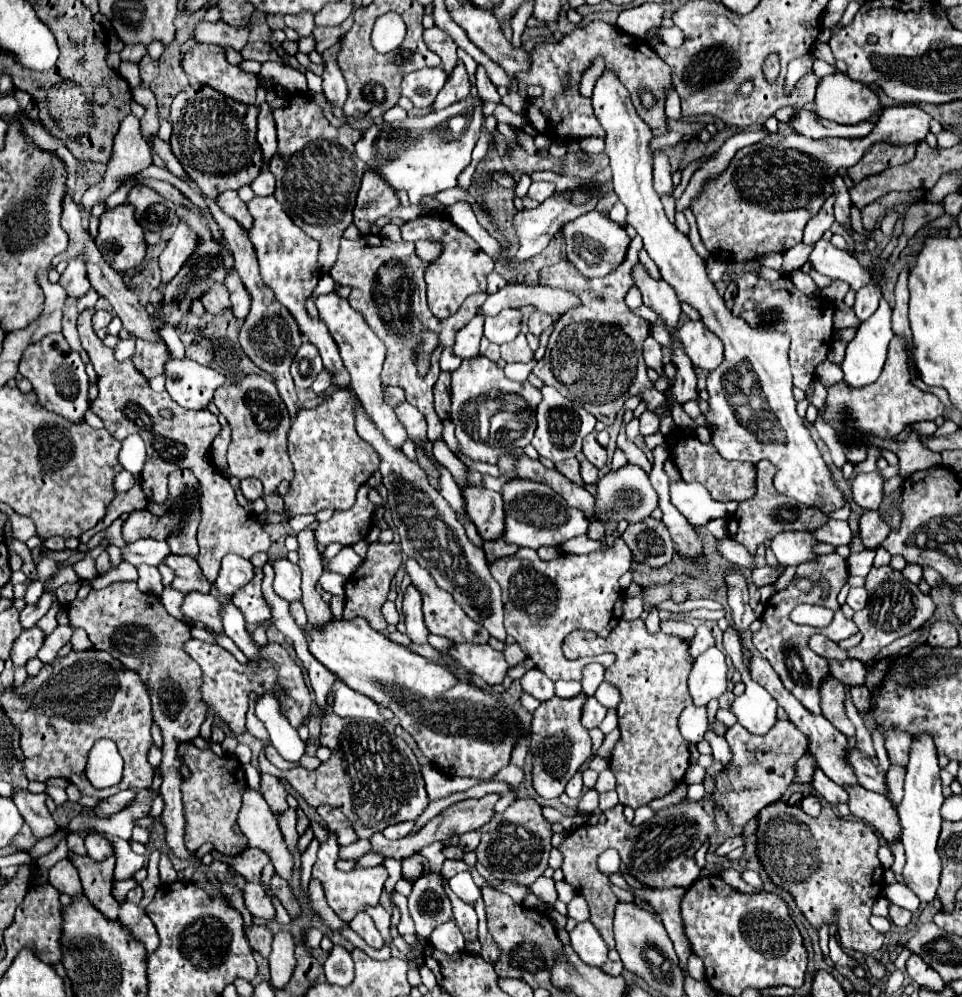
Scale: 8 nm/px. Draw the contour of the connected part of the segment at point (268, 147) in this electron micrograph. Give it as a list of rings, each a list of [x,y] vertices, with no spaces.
[[[269,104],[259,106],[257,142],[259,142],[261,152],[263,152],[263,164],[267,164],[277,152],[277,130],[275,130],[275,120],[273,120]]]

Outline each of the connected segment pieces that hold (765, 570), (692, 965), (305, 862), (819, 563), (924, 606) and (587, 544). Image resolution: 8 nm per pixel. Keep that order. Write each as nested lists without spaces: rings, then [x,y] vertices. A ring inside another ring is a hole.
[[[763,566],[763,568],[757,568],[757,570],[753,572],[753,582],[755,582],[757,586],[775,584],[775,582],[779,580],[779,576],[783,574],[783,570],[785,570],[785,566],[781,566],[781,568],[771,568],[771,566]]]
[[[691,954],[691,956],[689,956],[687,970],[689,970],[689,976],[693,976],[695,980],[703,980],[703,978],[705,978],[705,968],[703,968],[703,962],[701,962],[695,954]]]
[[[313,838],[311,844],[307,846],[307,850],[301,854],[301,882],[303,882],[303,890],[307,890],[307,884],[311,880],[311,868],[315,864],[317,850],[319,850],[319,842],[317,842],[317,838]]]
[[[823,554],[807,564],[801,564],[797,568],[797,576],[811,578],[813,582],[819,582],[821,578],[825,578],[827,582],[847,584],[847,562],[839,554]]]
[[[889,566],[873,568],[865,580],[867,580],[865,588],[869,592],[869,602],[867,602],[867,608],[855,612],[855,616],[853,616],[853,622],[857,624],[859,632],[863,634],[863,640],[859,646],[851,648],[849,654],[853,658],[871,656],[871,660],[873,660],[873,656],[881,648],[889,646],[899,636],[907,636],[907,632],[921,628],[931,618],[935,604],[933,604],[929,594],[923,594],[915,584],[905,580],[901,572],[895,572]]]
[[[579,536],[579,538],[575,538],[575,540],[567,540],[567,542],[561,546],[561,550],[563,550],[563,552],[569,552],[569,554],[589,554],[589,552],[597,550],[599,546],[601,546],[601,542],[591,540],[591,538],[587,538],[587,536]]]

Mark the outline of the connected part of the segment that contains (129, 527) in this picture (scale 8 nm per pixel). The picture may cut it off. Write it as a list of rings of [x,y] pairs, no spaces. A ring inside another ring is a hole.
[[[183,508],[163,518],[155,518],[147,510],[135,510],[129,514],[129,518],[123,524],[123,538],[125,542],[137,542],[141,538],[165,540],[171,530],[179,528],[181,518],[183,518]]]

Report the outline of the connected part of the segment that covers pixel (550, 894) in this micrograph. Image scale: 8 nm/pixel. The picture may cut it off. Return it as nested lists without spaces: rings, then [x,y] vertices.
[[[541,876],[539,880],[533,882],[531,890],[535,892],[535,896],[543,898],[545,904],[551,904],[551,906],[553,906],[555,900],[557,900],[557,890],[555,890],[555,882],[553,882],[553,878],[545,878],[545,876]]]

